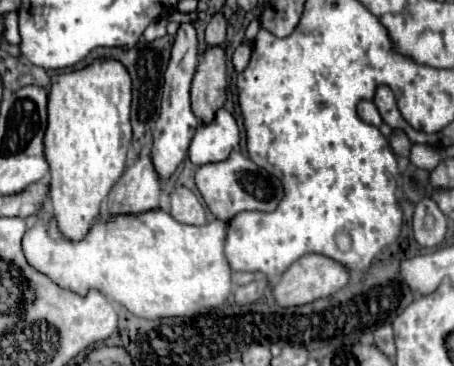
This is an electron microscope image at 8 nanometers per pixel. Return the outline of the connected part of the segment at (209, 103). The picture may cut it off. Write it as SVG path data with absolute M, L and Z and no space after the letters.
M208 48L204 58L200 60L194 80L192 80L192 110L194 116L200 122L212 122L214 114L224 106L226 102L226 62L224 62L224 50L222 48Z

